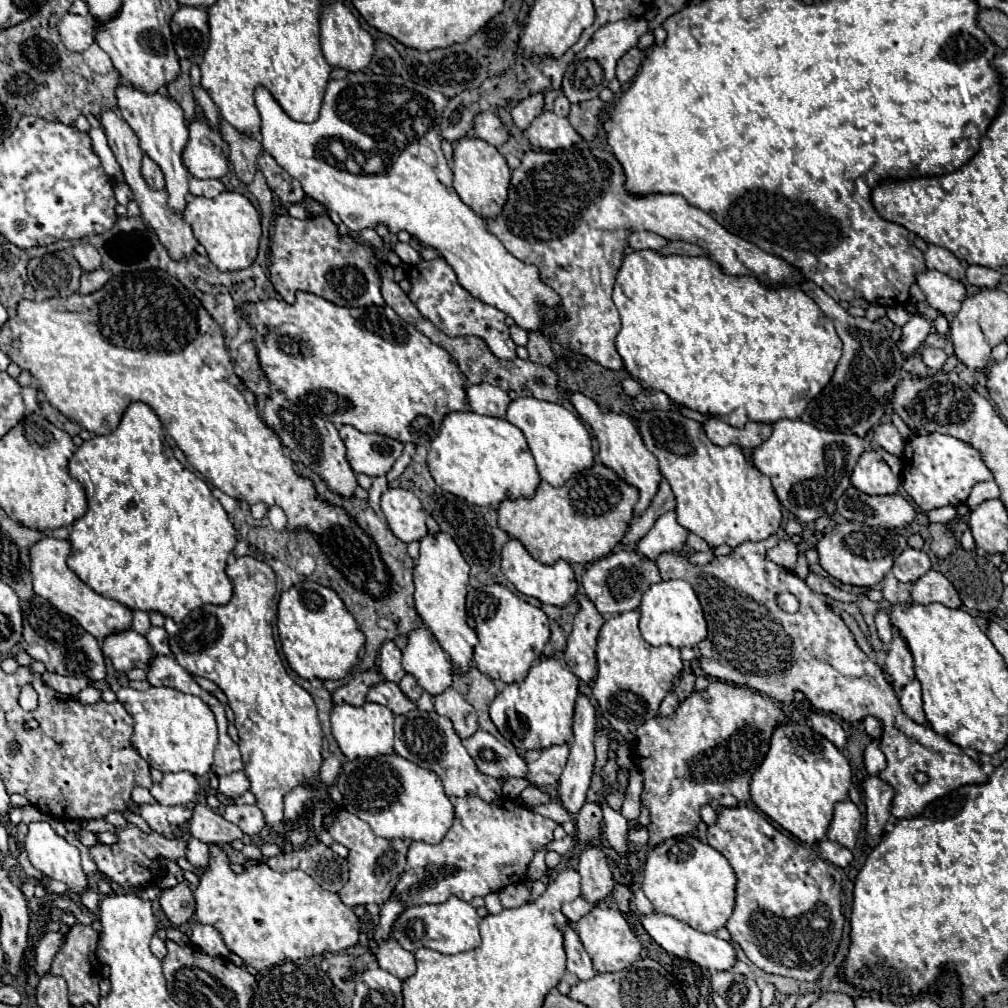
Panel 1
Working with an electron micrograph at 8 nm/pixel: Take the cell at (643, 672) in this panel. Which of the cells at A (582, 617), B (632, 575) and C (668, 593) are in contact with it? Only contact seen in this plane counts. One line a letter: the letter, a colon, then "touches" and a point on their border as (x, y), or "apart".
A: touches (595, 652)
B: touches (622, 612)
C: touches (646, 640)

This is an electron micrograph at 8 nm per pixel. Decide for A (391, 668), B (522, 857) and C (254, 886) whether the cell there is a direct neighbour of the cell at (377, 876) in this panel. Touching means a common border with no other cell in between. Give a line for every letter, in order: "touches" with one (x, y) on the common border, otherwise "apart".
A: apart
B: touches (402, 872)
C: touches (344, 902)

